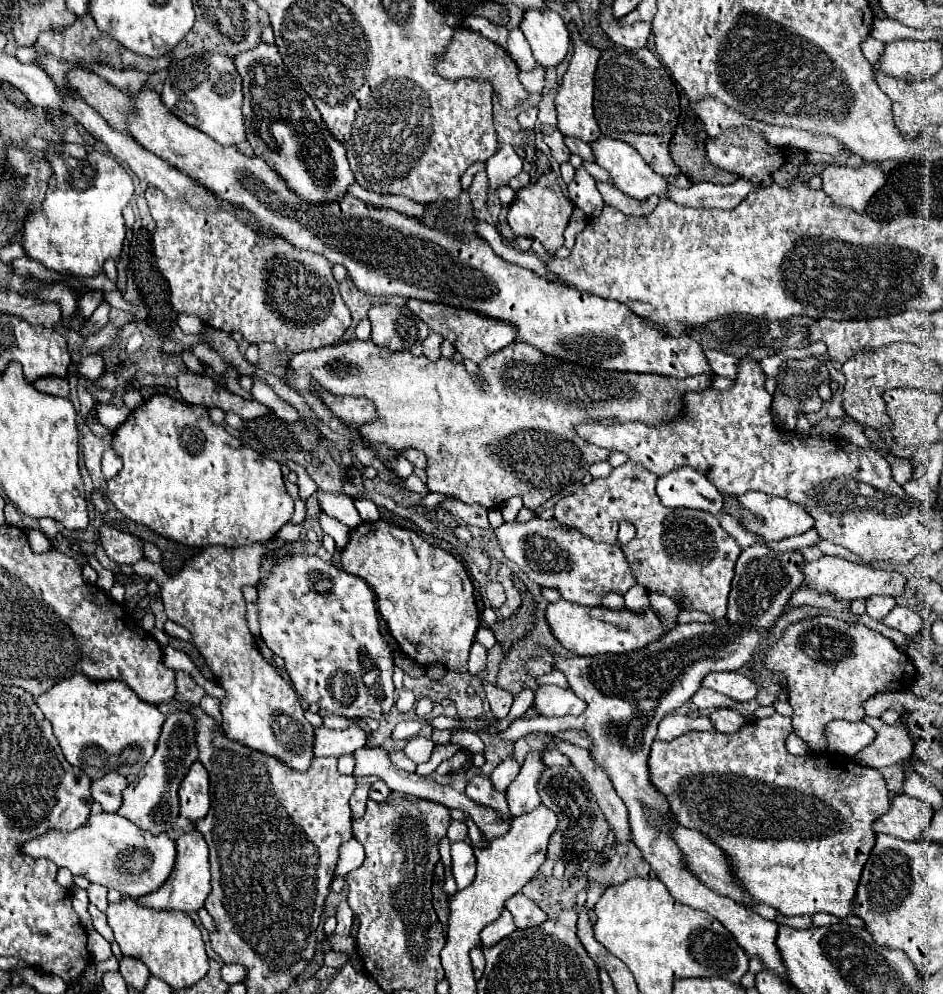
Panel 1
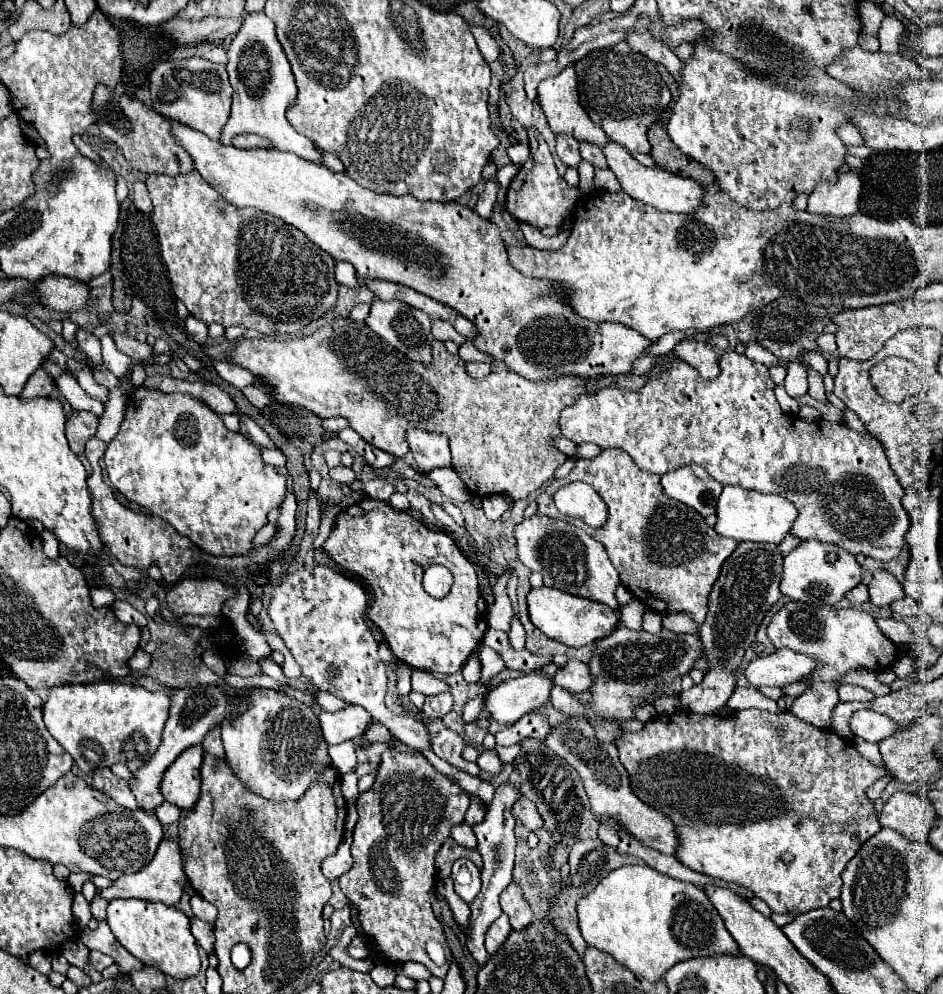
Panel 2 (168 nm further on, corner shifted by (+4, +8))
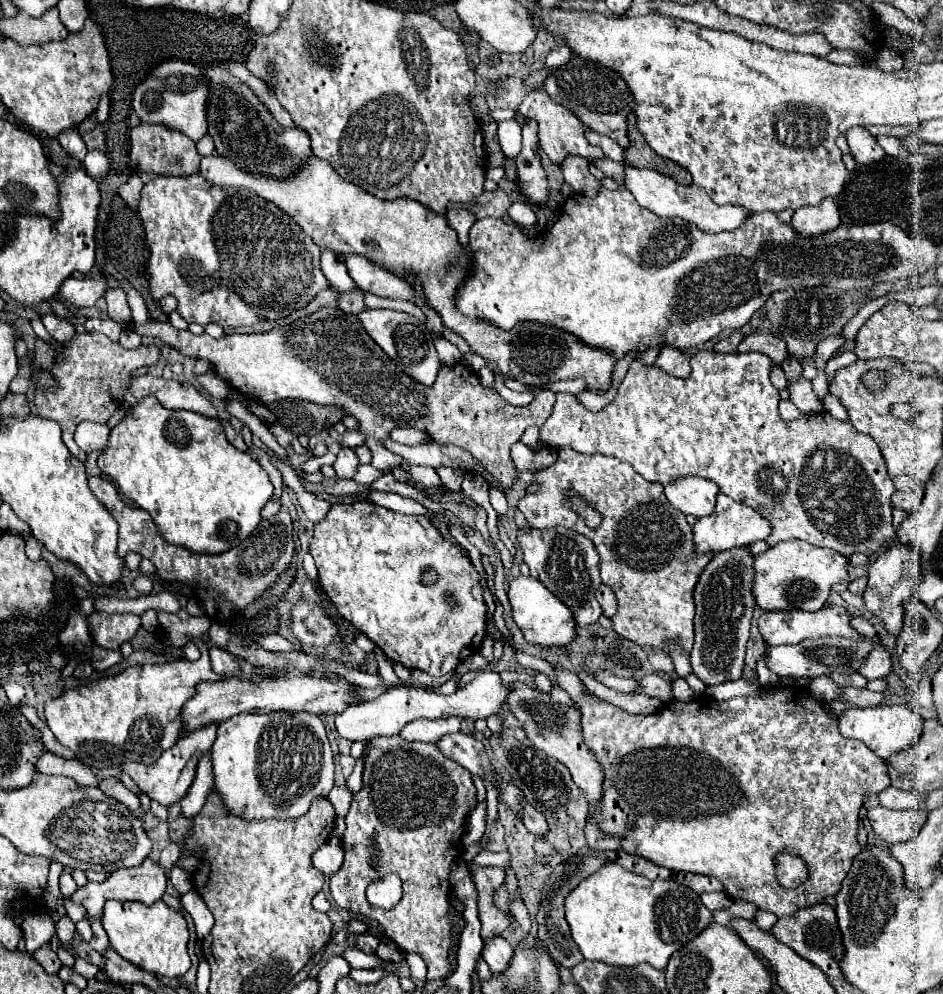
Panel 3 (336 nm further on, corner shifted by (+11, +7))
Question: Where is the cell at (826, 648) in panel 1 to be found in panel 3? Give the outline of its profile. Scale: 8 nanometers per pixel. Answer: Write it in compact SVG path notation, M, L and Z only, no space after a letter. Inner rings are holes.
M824 606L818 612L806 612L806 610L776 610L776 612L764 612L758 618L760 634L768 644L800 644L806 638L824 638L824 636L844 636L852 640L862 640L864 636L858 634L852 628L852 616L846 608L840 606Z

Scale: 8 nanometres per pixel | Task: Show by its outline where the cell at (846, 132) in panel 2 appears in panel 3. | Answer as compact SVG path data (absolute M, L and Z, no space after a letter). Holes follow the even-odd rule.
M852 128L852 130L848 130L846 138L852 144L852 156L858 164L868 166L868 164L884 160L886 154L884 154L882 146L866 128Z

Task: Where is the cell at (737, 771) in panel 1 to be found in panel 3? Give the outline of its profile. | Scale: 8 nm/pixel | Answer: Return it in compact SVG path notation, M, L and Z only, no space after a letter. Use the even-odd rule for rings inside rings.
M554 668L554 678L560 688L564 688L572 700L576 702L578 710L582 712L582 730L584 738L588 742L588 748L596 754L596 758L602 762L606 780L604 780L604 798L598 808L598 818L596 824L612 836L622 838L622 848L628 850L630 854L638 854L642 858L648 858L650 862L656 862L668 870L676 872L694 872L694 874L706 874L718 878L726 892L732 898L742 898L746 902L756 904L760 910L772 912L778 918L786 918L796 914L796 910L804 908L804 904L818 904L824 902L826 896L834 896L840 890L840 882L850 870L852 858L862 850L858 842L858 810L862 806L864 794L874 794L882 792L890 786L890 776L886 762L872 754L868 746L856 740L848 740L840 734L838 722L828 718L824 706L812 698L810 692L792 692L792 690L804 690L796 686L788 688L770 688L766 696L756 696L756 698L730 698L724 702L718 702L710 696L690 700L690 702L678 702L672 700L668 706L658 710L656 714L630 714L622 708L616 708L612 704L606 704L598 698L588 698L584 696L582 682L576 678L576 674L570 674L564 668ZM788 850L788 852L802 852L802 858L808 866L808 878L796 888L784 888L778 878L776 878L776 854Z

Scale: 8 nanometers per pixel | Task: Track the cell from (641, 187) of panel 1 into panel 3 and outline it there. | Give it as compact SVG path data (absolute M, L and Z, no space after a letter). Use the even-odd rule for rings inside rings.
M624 166L624 188L634 194L636 202L640 206L652 210L654 214L664 216L664 218L678 216L678 218L682 218L686 222L694 222L704 232L712 232L712 234L714 232L724 232L724 230L736 230L738 226L744 224L744 218L748 218L748 214L750 214L748 210L744 210L740 206L718 206L698 186L694 186L694 184L682 186L682 184L674 182L672 178L666 178L664 174L654 172L654 170Z

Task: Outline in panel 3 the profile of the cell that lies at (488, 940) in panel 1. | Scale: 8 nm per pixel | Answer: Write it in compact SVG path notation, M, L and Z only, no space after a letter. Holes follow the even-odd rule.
M494 936L494 938L484 940L482 958L490 966L492 974L500 974L502 970L506 970L512 954L514 954L514 948L504 936Z

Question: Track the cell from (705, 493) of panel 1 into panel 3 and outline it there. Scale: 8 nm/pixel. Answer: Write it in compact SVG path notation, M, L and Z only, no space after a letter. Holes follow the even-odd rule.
M684 476L664 486L668 502L682 514L696 518L712 514L718 496L718 484L700 476Z

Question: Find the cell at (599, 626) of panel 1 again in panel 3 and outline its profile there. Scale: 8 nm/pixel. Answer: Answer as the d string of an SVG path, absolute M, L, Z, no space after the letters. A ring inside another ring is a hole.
M530 576L514 578L508 588L508 600L512 606L512 618L528 642L540 644L540 646L568 646L576 640L578 626L572 616L572 610L564 602L560 602L536 578L530 578Z

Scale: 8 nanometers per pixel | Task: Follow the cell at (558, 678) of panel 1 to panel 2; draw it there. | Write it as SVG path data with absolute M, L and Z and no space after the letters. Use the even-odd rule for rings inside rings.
M571 659L557 675L555 675L555 685L567 689L567 691L585 691L593 685L593 675L587 663Z

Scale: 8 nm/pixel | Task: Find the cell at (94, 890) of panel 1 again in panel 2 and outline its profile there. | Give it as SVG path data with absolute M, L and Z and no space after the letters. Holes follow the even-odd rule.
M97 895L97 897L93 899L93 903L91 903L91 913L93 913L93 917L95 917L97 921L103 921L103 919L105 919L105 909L107 909L107 901Z

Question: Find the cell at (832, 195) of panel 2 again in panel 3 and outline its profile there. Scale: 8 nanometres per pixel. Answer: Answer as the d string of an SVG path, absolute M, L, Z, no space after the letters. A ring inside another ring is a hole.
M824 198L818 206L802 206L794 212L790 222L798 232L816 236L840 226L840 210L836 198Z

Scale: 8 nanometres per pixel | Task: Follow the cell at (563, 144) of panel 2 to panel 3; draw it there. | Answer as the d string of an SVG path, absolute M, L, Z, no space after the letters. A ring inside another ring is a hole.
M568 156L564 158L564 162L560 164L562 168L562 174L564 174L564 180L580 194L586 194L586 196L594 196L598 194L598 190L602 188L600 186L600 180L592 178L592 174L588 172L588 162L586 158L580 158L580 156Z

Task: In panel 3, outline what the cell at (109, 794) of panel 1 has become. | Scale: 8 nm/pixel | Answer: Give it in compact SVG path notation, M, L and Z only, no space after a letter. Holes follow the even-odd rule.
M104 778L104 780L100 780L98 788L100 788L106 796L112 796L112 798L120 800L122 804L126 804L128 810L132 810L132 812L140 806L138 796L136 796L134 792L130 792L130 790L128 790L120 780L116 780L116 778Z

